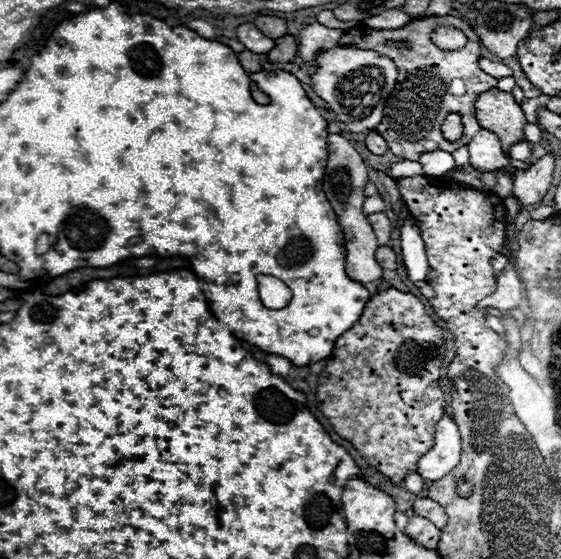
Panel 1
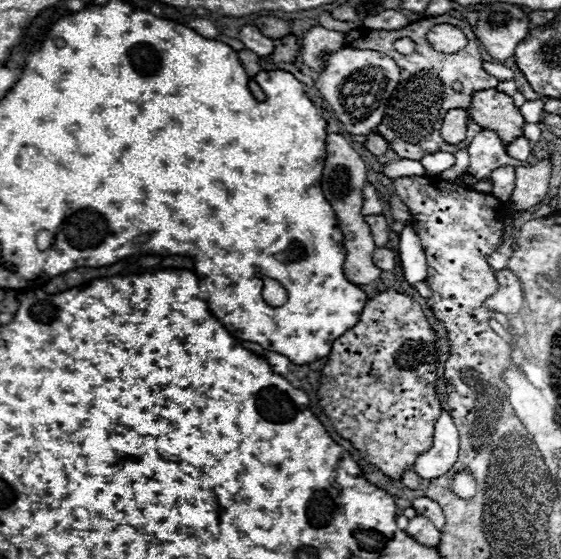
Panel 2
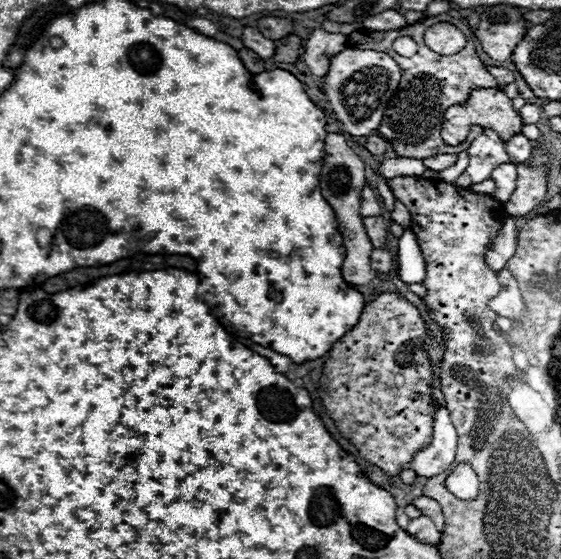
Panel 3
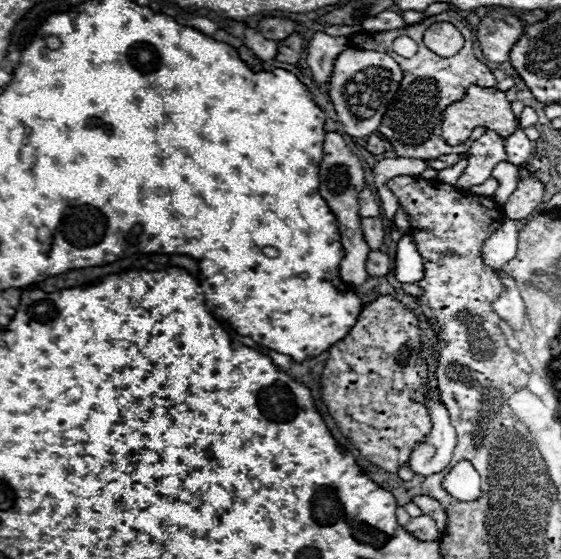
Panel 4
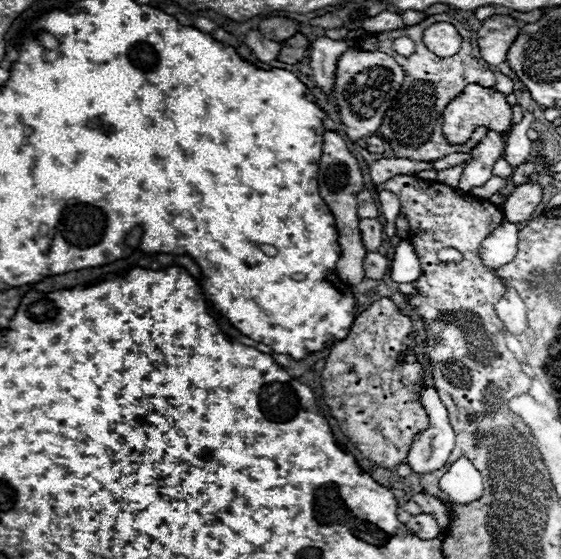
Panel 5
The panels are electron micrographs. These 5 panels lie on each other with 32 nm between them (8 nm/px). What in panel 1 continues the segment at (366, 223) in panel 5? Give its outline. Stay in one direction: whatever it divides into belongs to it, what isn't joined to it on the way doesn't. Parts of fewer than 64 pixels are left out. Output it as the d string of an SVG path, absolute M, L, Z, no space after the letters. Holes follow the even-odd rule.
M386 212L370 214L370 216L368 216L368 222L370 222L372 228L374 228L378 246L386 246L388 240L390 240L390 232L392 232L392 222L390 222L390 218L386 216Z

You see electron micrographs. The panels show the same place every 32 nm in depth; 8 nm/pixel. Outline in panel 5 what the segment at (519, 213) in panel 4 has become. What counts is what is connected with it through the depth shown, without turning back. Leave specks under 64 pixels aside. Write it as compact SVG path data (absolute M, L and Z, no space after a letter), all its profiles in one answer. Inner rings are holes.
M536 182L518 184L514 192L508 196L506 204L502 206L502 214L508 222L522 222L528 220L534 208L542 202L542 186Z

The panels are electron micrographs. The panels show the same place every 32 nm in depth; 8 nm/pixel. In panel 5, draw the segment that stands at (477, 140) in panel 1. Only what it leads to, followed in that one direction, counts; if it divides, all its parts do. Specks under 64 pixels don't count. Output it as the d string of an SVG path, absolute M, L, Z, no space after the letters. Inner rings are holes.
M488 130L488 134L470 150L470 154L472 160L464 168L464 174L458 182L458 188L464 192L470 192L470 188L474 186L482 186L492 176L496 160L504 156L502 136L494 130Z

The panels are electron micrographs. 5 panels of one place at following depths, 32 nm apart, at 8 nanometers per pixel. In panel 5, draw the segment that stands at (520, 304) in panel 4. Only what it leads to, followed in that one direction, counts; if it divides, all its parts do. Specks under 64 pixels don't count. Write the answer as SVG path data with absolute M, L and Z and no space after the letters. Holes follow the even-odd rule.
M506 282L506 292L504 296L496 302L496 312L500 316L500 320L504 322L504 326L518 336L520 332L526 330L526 308L522 298L518 296L518 292L514 290L512 284Z

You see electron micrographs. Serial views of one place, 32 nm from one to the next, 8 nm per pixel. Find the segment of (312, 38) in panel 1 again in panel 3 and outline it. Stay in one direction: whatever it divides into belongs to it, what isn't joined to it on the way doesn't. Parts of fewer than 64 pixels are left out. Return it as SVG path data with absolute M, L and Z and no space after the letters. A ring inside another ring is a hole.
M314 28L304 42L304 62L314 76L322 78L328 72L330 58L348 46L344 34L332 34L324 28Z

